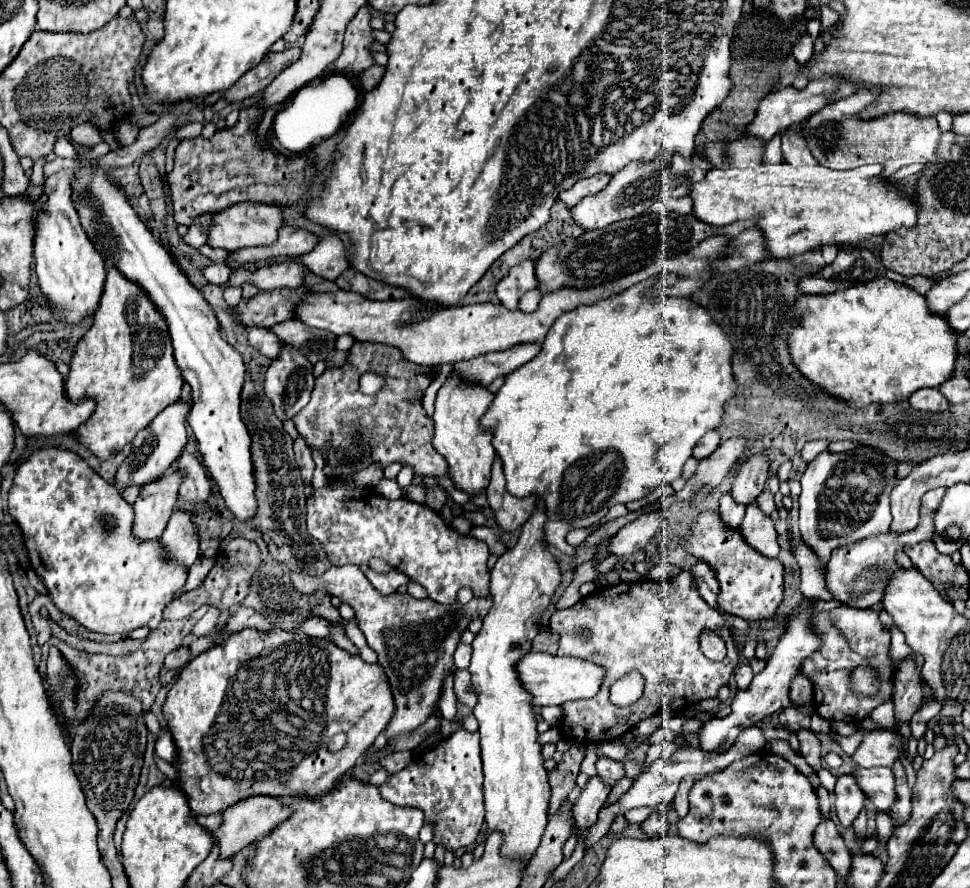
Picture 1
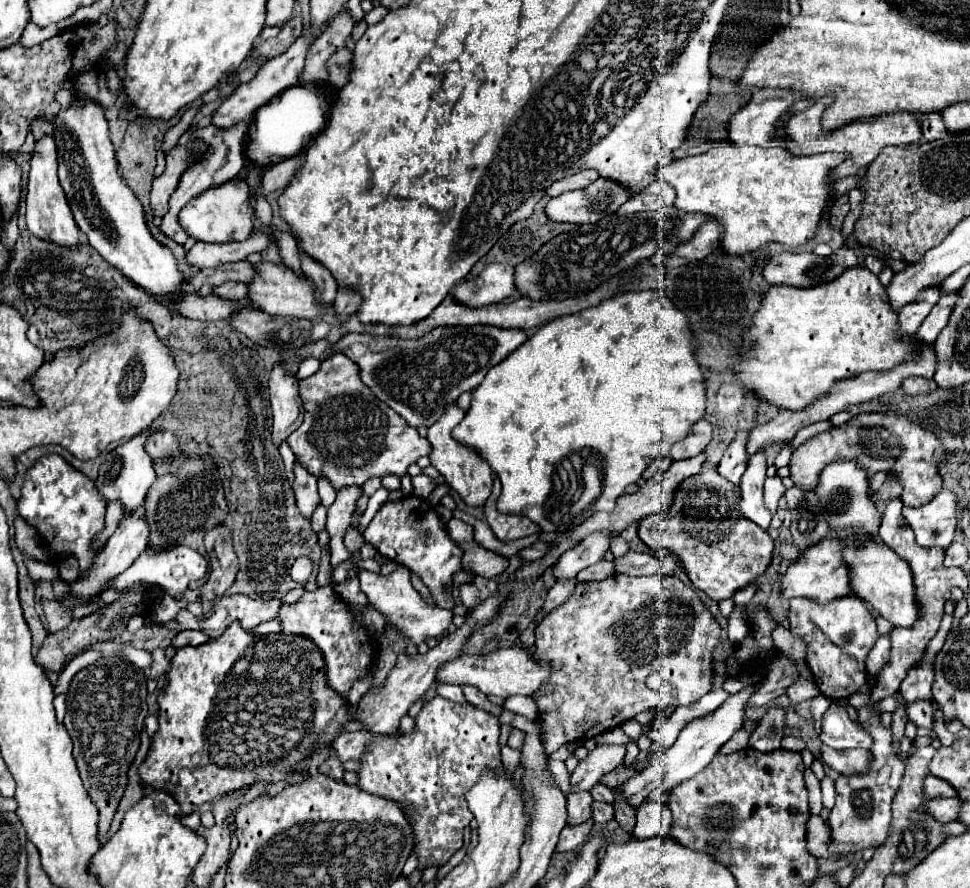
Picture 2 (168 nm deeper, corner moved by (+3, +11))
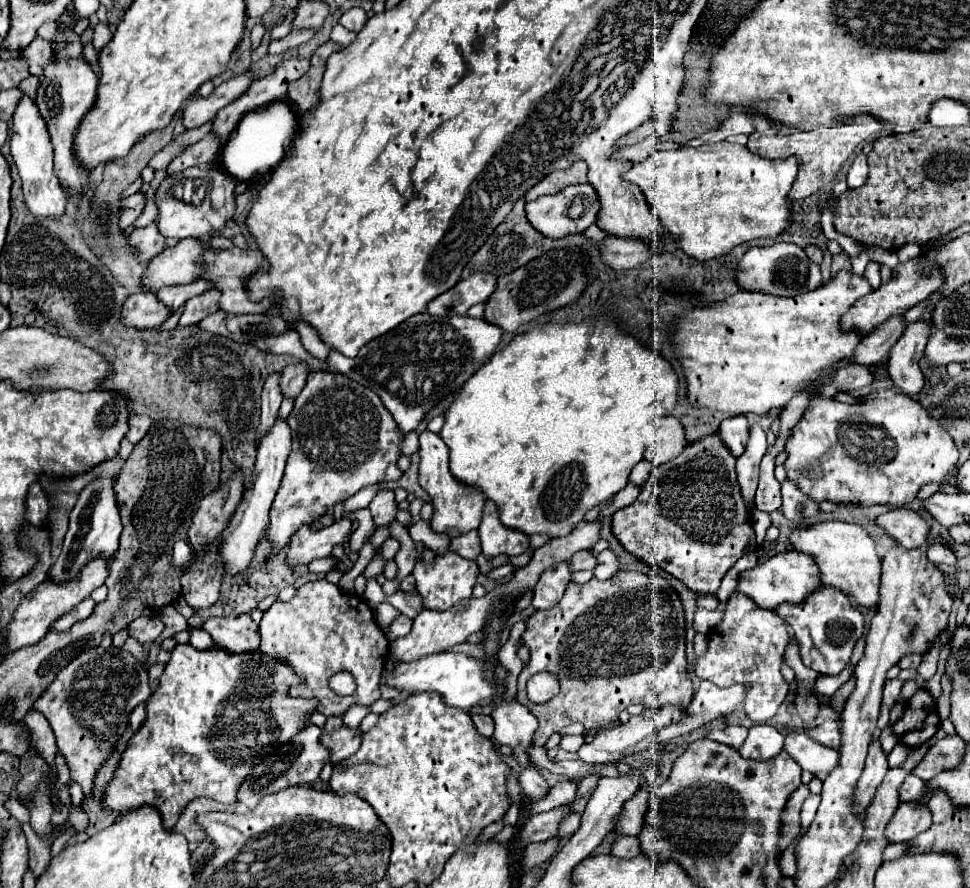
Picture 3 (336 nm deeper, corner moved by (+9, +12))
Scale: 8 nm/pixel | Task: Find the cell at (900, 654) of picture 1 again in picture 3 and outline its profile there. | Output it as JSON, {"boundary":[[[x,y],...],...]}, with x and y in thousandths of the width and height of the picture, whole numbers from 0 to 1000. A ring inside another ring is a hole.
{"boundary":[[[875,752],[867,755],[863,761],[846,761],[846,764],[842,764],[840,775],[842,775],[844,782],[857,784],[865,773],[869,773],[869,770],[875,766],[875,761],[877,761],[877,755],[875,755]]]}

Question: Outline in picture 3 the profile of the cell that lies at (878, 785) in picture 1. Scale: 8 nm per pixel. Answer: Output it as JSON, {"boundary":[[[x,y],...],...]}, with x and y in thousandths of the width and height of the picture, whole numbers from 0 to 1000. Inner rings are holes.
{"boundary":[[[818,824],[809,827],[807,845],[828,865],[838,872],[853,872],[861,860],[865,860],[865,847],[859,842],[848,842],[848,838],[840,838],[840,833],[832,831],[832,827]]]}

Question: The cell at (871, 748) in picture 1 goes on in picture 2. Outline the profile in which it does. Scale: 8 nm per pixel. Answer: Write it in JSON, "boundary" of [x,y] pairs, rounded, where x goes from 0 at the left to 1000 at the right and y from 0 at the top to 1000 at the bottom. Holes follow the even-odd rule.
{"boundary":[[[857,792],[851,801],[844,832],[859,843],[888,841],[896,846],[900,839],[900,830],[894,823],[884,821],[884,816],[875,810],[873,798],[865,792]]]}

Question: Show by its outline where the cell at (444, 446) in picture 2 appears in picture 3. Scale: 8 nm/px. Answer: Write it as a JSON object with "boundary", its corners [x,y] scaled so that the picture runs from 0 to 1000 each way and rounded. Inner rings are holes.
{"boundary":[[[438,484],[432,491],[432,514],[434,514],[434,523],[432,523],[432,545],[434,550],[444,559],[446,565],[446,583],[444,583],[444,595],[453,601],[461,601],[465,606],[475,604],[484,597],[492,597],[494,588],[498,583],[498,568],[500,561],[496,554],[475,545],[473,541],[469,541],[463,534],[463,505],[461,500],[455,495],[453,489],[446,489],[442,484]]]}

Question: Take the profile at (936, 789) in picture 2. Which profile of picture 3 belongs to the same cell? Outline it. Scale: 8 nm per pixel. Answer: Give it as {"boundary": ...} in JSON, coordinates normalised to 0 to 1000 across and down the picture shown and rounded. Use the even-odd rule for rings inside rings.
{"boundary":[[[937,872],[931,878],[931,883],[927,885],[927,901],[929,903],[943,903],[949,892],[952,892],[952,878],[947,878],[941,872]]]}

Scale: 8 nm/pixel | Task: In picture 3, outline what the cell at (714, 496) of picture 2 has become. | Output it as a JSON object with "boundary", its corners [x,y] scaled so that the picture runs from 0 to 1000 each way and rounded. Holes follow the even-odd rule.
{"boundary":[[[731,489],[710,498],[698,516],[677,523],[671,529],[669,541],[661,547],[657,563],[630,581],[630,599],[648,624],[667,633],[675,642],[686,642],[716,669],[737,669],[754,637],[766,624],[780,617],[778,599],[758,534],[758,514],[741,489]]]}

